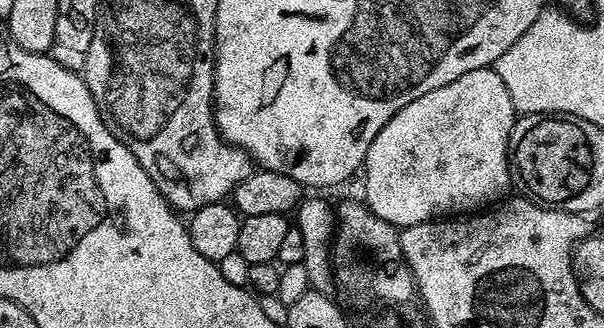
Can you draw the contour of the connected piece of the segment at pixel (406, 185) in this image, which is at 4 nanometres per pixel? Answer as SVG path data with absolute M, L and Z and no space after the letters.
M492 67L462 73L458 81L422 93L422 97L410 101L410 105L398 109L398 113L386 121L378 137L370 141L362 168L363 198L369 209L391 227L403 229L441 217L476 213L495 204L501 198L499 195L510 187L508 142L517 118L516 106L510 101L510 89L506 89L506 81L502 81Z

